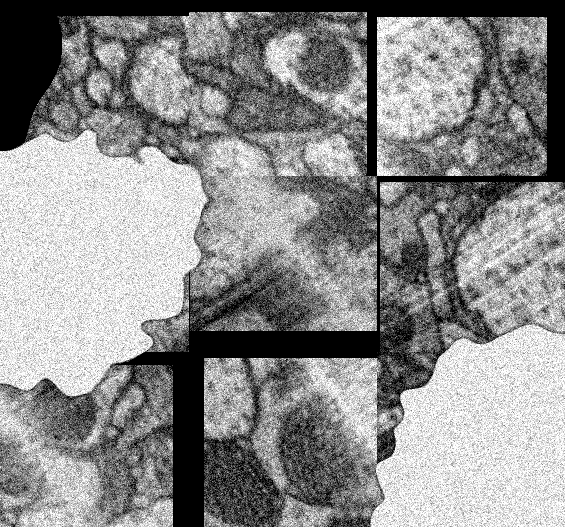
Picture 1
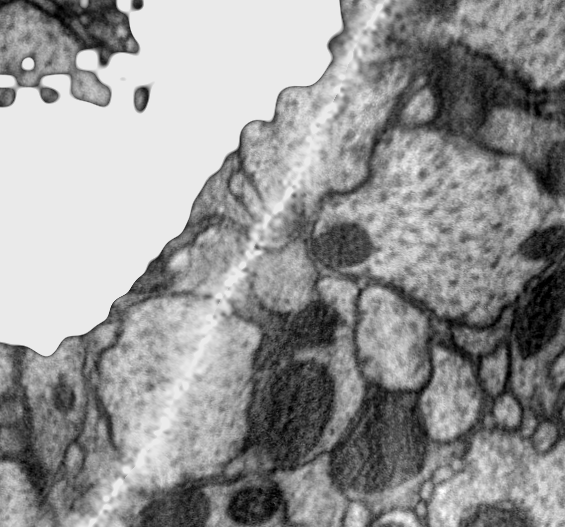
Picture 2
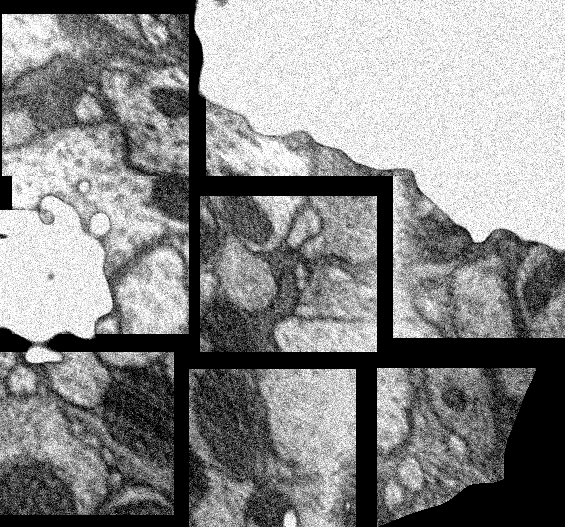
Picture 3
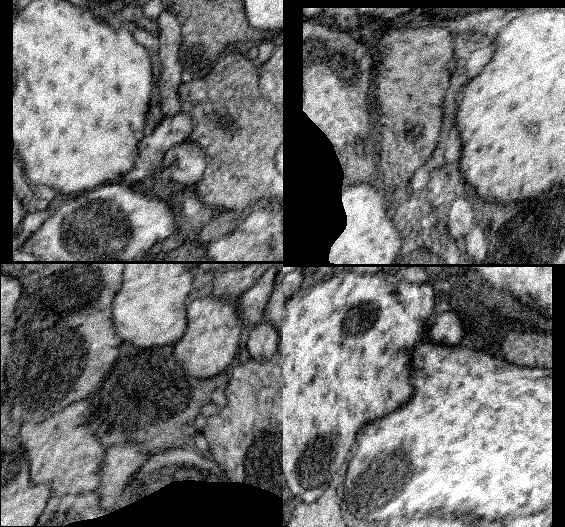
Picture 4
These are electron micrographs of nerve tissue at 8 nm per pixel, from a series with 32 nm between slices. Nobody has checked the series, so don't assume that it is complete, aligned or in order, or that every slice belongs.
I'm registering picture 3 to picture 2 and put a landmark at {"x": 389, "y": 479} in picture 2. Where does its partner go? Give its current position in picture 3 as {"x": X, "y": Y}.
{"x": 150, "y": 453}

